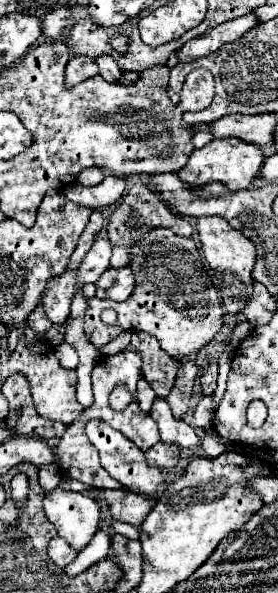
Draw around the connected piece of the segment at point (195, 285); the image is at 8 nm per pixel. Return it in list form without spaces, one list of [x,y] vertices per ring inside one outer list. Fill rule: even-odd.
[[[163,227],[151,229],[145,233],[143,241],[133,247],[129,267],[133,269],[137,287],[127,301],[117,303],[89,299],[85,313],[85,335],[95,345],[95,349],[101,349],[123,331],[145,331],[161,341],[163,351],[175,359],[183,359],[191,353],[197,353],[219,333],[223,327],[223,309],[217,291],[203,269],[199,249],[193,239],[179,237],[171,229]],[[103,309],[115,309],[115,325],[105,325],[99,319]]]

